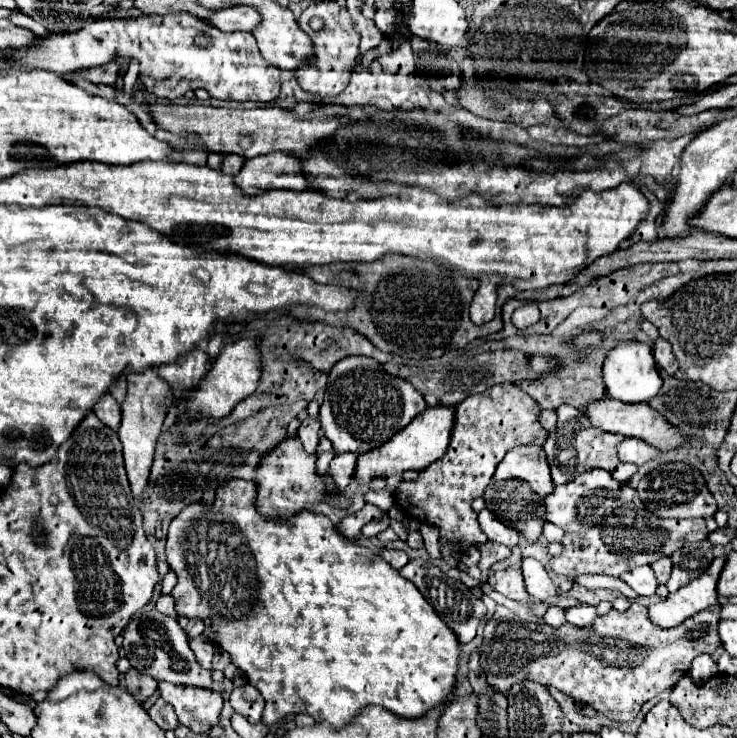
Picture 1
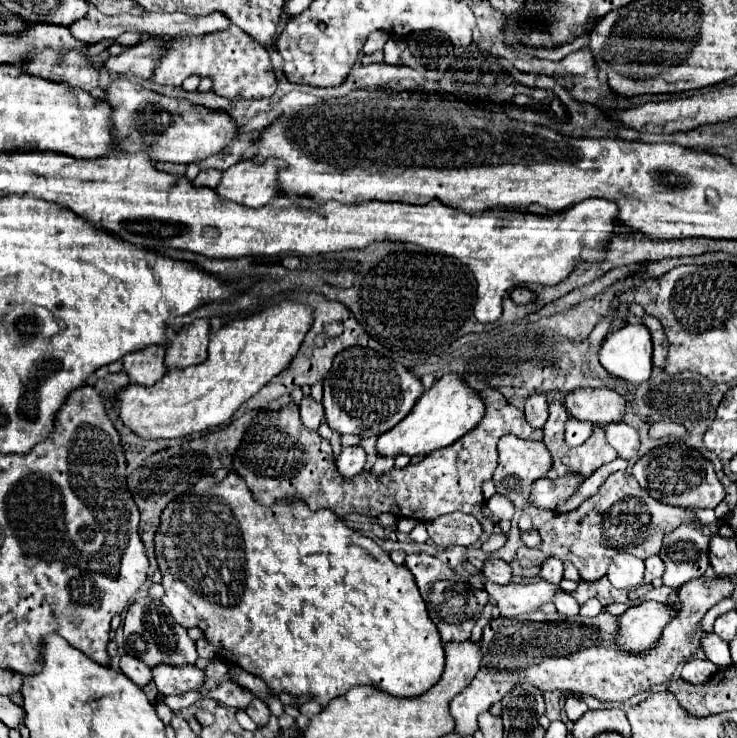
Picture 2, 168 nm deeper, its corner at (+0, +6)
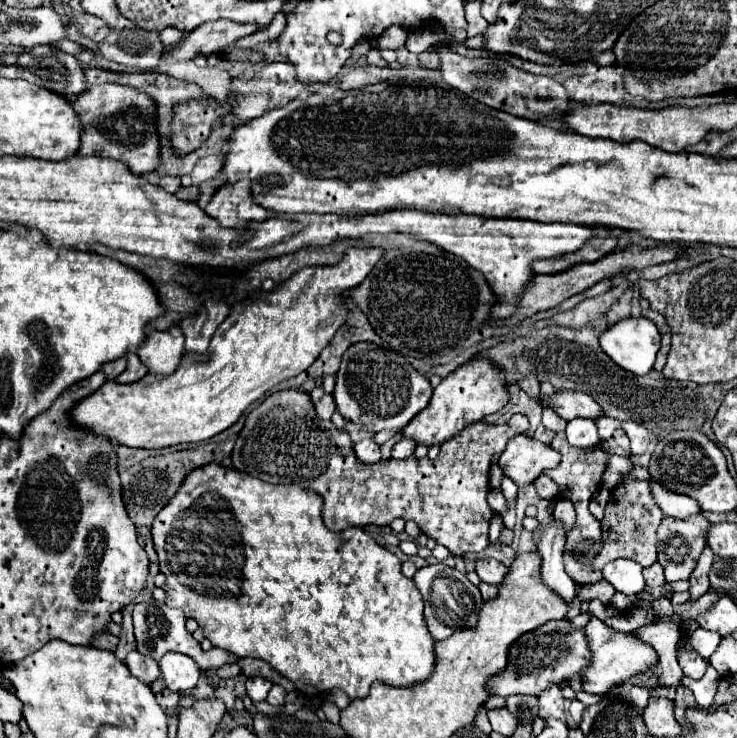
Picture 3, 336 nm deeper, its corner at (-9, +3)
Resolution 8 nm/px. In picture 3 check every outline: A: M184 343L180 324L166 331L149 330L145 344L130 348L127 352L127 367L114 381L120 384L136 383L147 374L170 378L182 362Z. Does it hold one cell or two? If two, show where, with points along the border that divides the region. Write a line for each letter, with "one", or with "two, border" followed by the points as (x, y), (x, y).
A: two, border (136, 348), (136, 355), (146, 366), (148, 373)

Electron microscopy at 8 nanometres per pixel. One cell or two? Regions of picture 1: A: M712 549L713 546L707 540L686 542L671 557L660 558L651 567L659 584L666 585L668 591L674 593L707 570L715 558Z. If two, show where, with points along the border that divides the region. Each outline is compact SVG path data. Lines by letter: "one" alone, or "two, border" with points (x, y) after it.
A: two, border (671, 557), (672, 568), (665, 582), (666, 584)

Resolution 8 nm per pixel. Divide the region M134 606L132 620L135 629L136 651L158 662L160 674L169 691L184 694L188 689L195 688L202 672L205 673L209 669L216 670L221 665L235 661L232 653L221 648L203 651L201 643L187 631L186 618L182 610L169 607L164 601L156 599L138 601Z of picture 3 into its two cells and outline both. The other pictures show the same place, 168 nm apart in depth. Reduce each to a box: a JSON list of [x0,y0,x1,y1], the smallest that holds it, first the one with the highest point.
[[132,599,235,672],[158,653,202,694]]

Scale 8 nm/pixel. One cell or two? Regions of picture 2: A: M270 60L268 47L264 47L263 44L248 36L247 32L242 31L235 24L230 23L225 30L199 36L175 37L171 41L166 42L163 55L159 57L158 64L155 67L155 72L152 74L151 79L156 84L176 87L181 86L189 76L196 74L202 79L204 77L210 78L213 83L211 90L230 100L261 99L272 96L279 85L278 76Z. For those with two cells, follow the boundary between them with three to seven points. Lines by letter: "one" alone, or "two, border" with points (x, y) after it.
A: one

